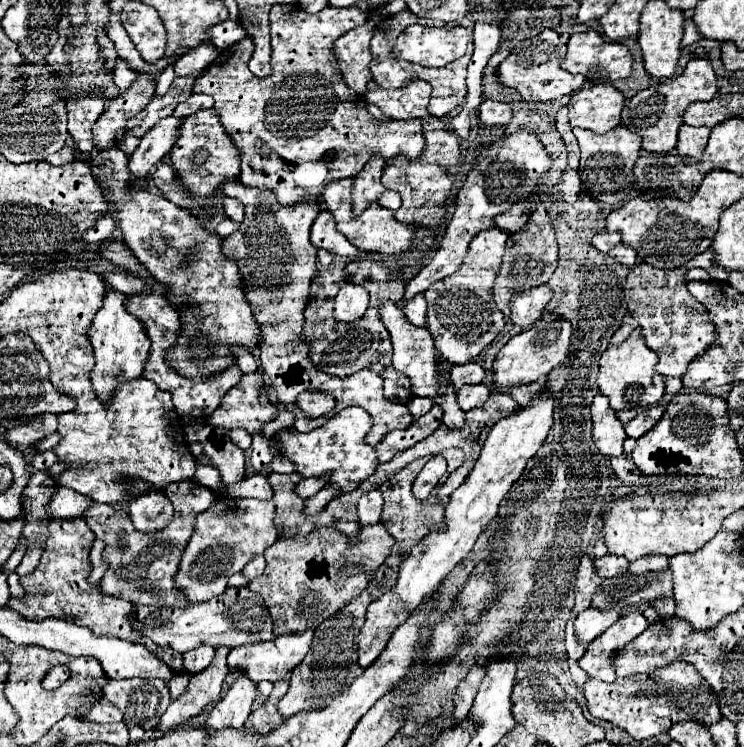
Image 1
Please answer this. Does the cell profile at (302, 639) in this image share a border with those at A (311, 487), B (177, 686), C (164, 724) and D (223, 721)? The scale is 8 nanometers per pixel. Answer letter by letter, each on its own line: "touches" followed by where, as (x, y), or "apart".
A: apart
B: apart
C: touches (226, 660)
D: touches (247, 675)

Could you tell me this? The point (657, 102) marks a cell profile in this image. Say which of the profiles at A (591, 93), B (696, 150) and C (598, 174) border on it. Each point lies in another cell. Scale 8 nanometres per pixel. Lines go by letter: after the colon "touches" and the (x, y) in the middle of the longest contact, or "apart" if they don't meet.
A: touches (621, 112)
B: touches (677, 137)
C: touches (634, 133)

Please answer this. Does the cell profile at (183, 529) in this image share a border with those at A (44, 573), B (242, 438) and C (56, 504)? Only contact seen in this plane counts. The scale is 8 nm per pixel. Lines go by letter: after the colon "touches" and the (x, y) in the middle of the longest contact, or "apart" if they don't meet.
A: touches (115, 595)
B: apart
C: touches (87, 508)

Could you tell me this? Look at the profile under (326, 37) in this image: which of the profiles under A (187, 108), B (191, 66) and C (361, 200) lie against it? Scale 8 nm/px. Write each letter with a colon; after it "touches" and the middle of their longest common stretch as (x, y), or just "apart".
A: touches (208, 95)
B: touches (211, 63)
C: touches (369, 161)

